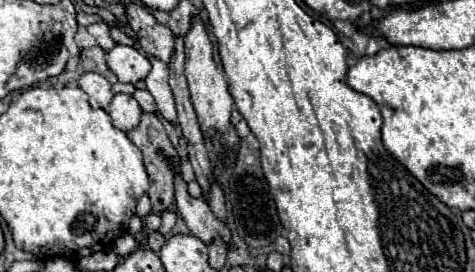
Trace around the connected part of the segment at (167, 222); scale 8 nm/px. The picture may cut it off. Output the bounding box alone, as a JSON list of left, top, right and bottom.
[159,209,178,235]

